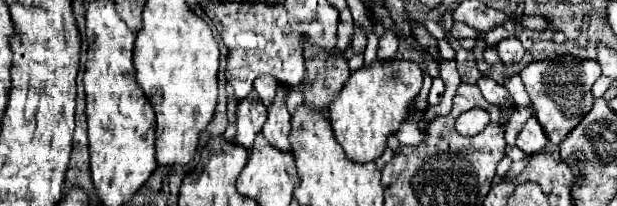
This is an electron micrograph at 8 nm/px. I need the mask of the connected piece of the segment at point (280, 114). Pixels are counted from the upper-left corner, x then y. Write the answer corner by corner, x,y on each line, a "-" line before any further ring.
277,84
275,100
267,108
269,116
267,116
267,122
263,126
263,134
265,134
267,142
277,146
279,150
291,150
291,144
289,144
289,130
291,130
289,120
291,120
291,114
287,110
285,98
287,98
287,86

